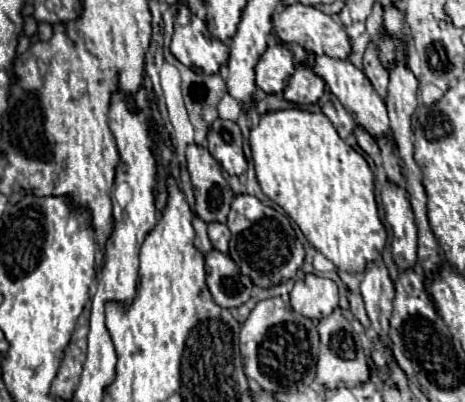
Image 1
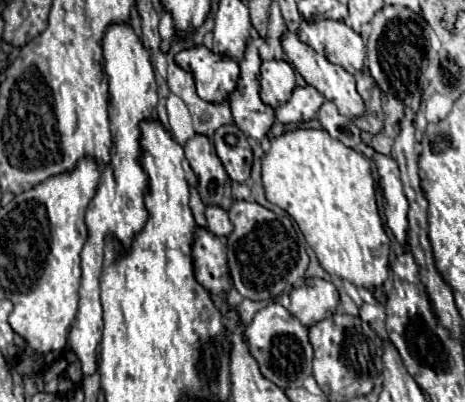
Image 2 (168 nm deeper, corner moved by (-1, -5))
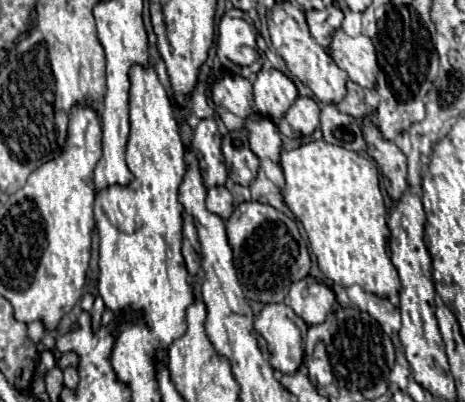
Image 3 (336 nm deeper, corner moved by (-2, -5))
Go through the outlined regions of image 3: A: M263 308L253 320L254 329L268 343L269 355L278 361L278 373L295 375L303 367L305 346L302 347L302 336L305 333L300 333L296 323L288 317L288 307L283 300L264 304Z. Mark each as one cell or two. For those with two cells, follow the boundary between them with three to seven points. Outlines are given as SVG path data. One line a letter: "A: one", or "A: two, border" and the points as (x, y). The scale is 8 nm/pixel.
A: one

